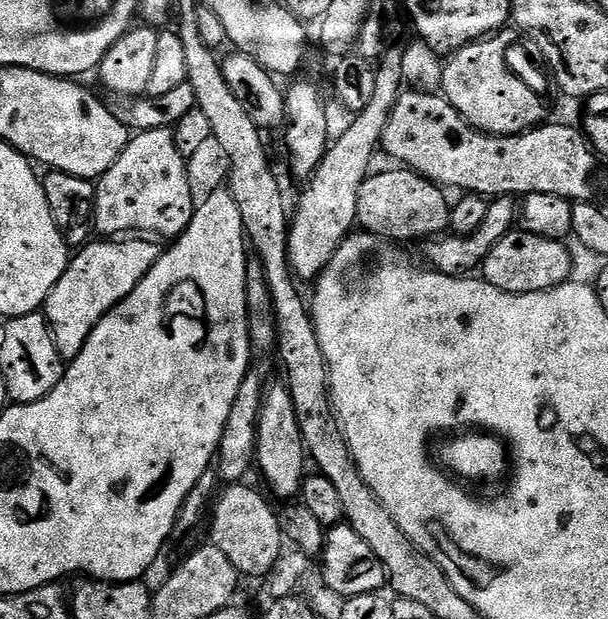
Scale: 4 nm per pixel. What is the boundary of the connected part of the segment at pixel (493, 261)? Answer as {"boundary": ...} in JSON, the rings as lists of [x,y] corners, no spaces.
{"boundary":[[[522,229],[507,232],[482,261],[481,275],[489,285],[509,293],[533,293],[559,287],[568,282],[571,275],[571,255],[566,242],[537,237]]]}

